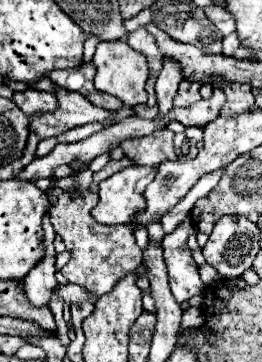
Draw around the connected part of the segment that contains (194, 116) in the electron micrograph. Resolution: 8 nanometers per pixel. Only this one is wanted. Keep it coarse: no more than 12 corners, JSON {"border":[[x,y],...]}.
{"border":[[218,88],[212,98],[190,108],[172,108],[166,124],[206,126],[218,116],[226,96]]}

